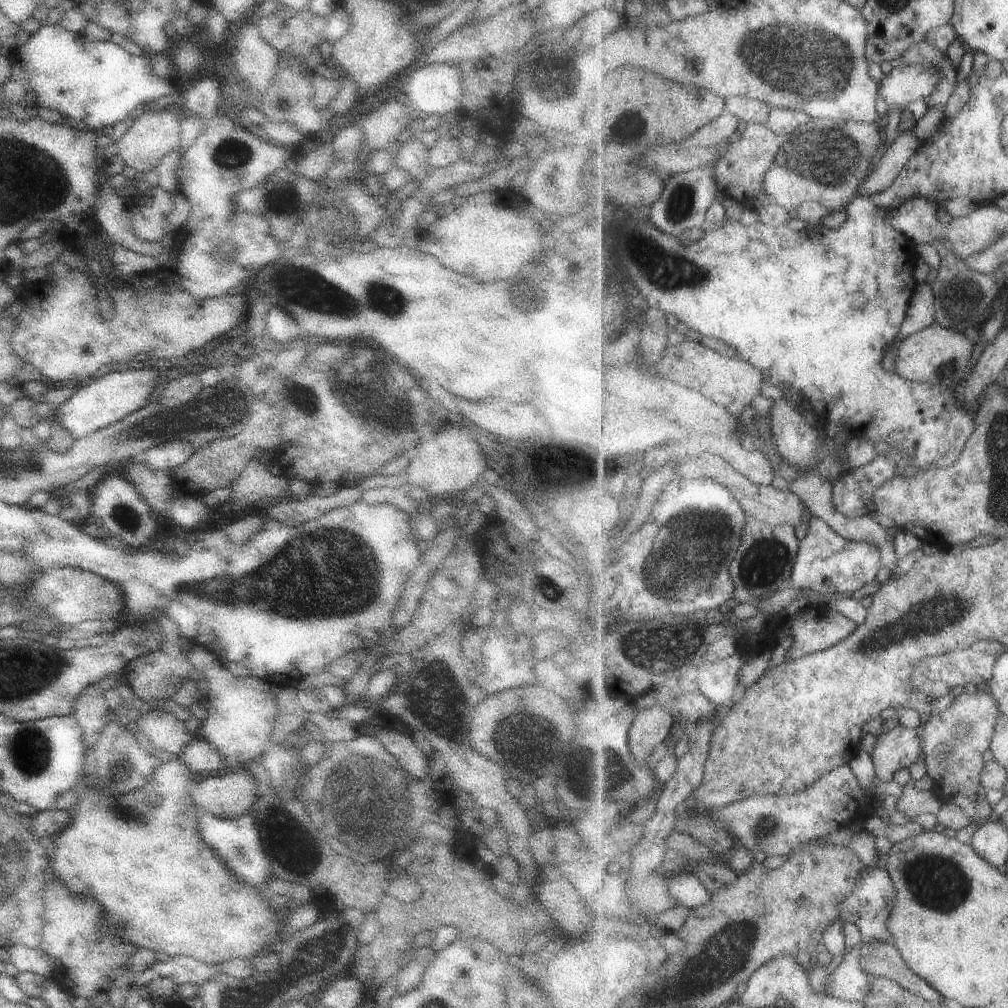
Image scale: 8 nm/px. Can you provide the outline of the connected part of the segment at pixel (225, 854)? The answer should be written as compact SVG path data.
M197 807L197 817L199 818L199 829L204 840L214 848L223 858L223 861L228 862L228 866L236 872L235 875L239 878L239 881L242 881L243 885L253 886L253 889L267 891L266 875L270 874L271 868L268 860L266 860L266 855L262 852L261 836L258 828L256 828L257 824L254 822L254 818L250 814L245 814L238 820L224 820L212 816L200 807Z

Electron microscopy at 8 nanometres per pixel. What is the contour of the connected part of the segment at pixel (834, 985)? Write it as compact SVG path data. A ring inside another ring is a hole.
M856 945L847 951L845 960L834 969L828 994L847 1001L860 1001L871 991L871 980L862 966L862 947Z

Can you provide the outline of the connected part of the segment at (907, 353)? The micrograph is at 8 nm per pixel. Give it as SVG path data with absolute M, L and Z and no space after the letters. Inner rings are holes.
M934 324L903 340L896 357L896 371L913 381L932 383L953 390L960 388L975 369L972 362L976 343L959 330Z

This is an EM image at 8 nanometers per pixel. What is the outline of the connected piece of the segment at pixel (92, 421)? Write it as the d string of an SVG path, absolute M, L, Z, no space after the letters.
M113 368L100 373L84 386L76 387L71 398L54 408L53 415L59 425L64 425L77 438L89 437L141 408L148 406L152 393L160 384L160 372L156 369L128 369L115 371Z

